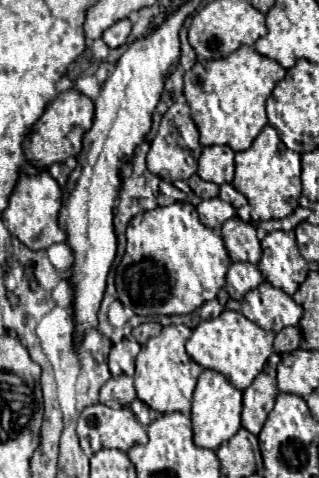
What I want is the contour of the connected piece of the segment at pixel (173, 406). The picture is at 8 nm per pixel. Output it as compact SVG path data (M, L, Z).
M184 324L180 326L164 326L162 332L154 338L150 338L140 354L136 356L136 392L138 398L148 404L152 410L168 414L168 412L182 412L190 414L190 402L192 402L192 392L196 386L196 380L202 372L202 366L198 366L190 356L186 358L184 344L190 338L192 330L186 328Z

